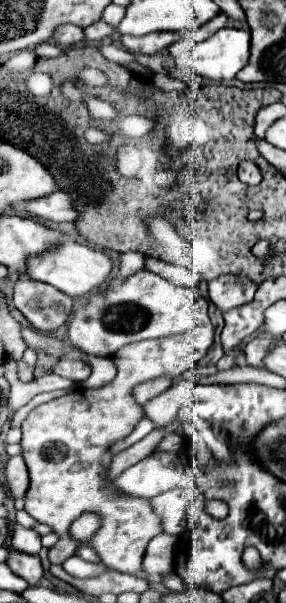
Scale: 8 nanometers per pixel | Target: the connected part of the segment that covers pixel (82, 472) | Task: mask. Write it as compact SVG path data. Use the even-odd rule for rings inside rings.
M207 322L169 338L127 344L113 356L117 376L111 384L97 390L75 390L73 394L37 406L25 418L21 440L21 456L29 470L25 510L61 536L61 540L49 550L51 564L63 564L63 560L75 554L79 542L69 534L69 526L81 514L95 512L101 518L101 526L87 544L95 548L101 562L113 570L147 578L149 582L163 580L161 574L147 574L143 570L143 556L149 540L163 532L161 520L155 516L147 498L127 496L115 488L113 480L107 476L109 464L115 456L111 446L127 438L135 424L145 416L143 408L131 396L133 386L159 376L177 378L185 374L205 358L213 346L213 338L213 324Z

